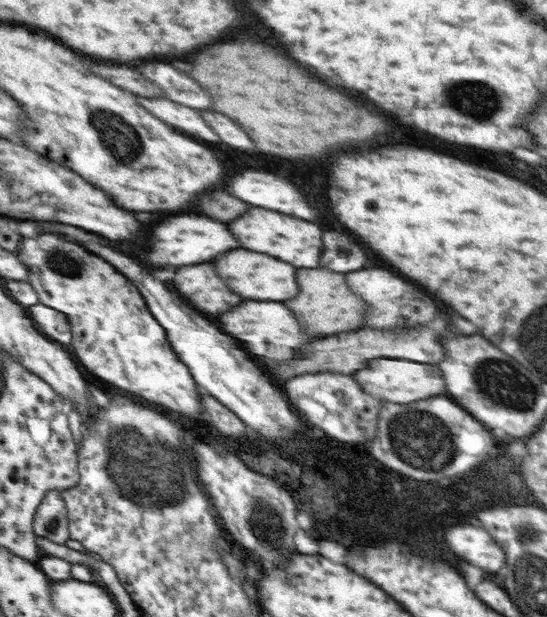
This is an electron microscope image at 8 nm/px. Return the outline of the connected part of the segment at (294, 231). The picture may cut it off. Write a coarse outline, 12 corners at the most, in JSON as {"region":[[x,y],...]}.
{"region":[[249,208],[233,220],[247,250],[317,268],[321,228]]}

